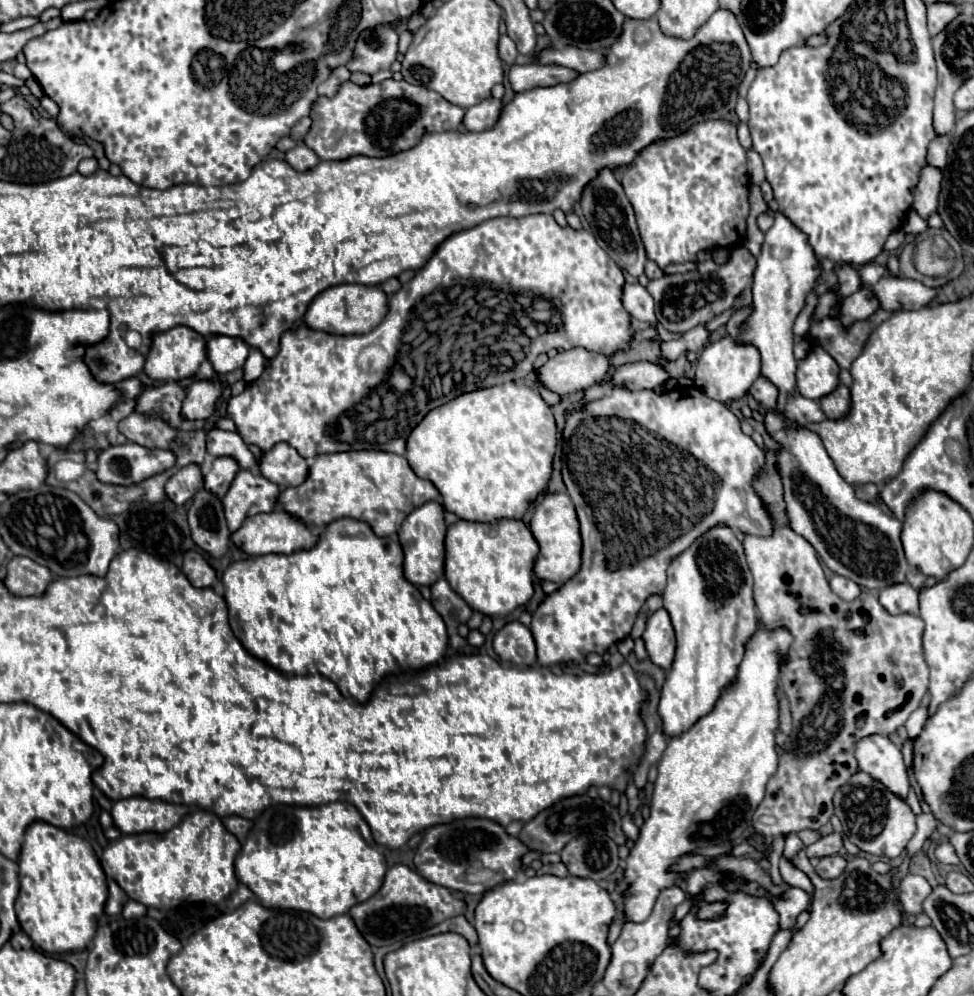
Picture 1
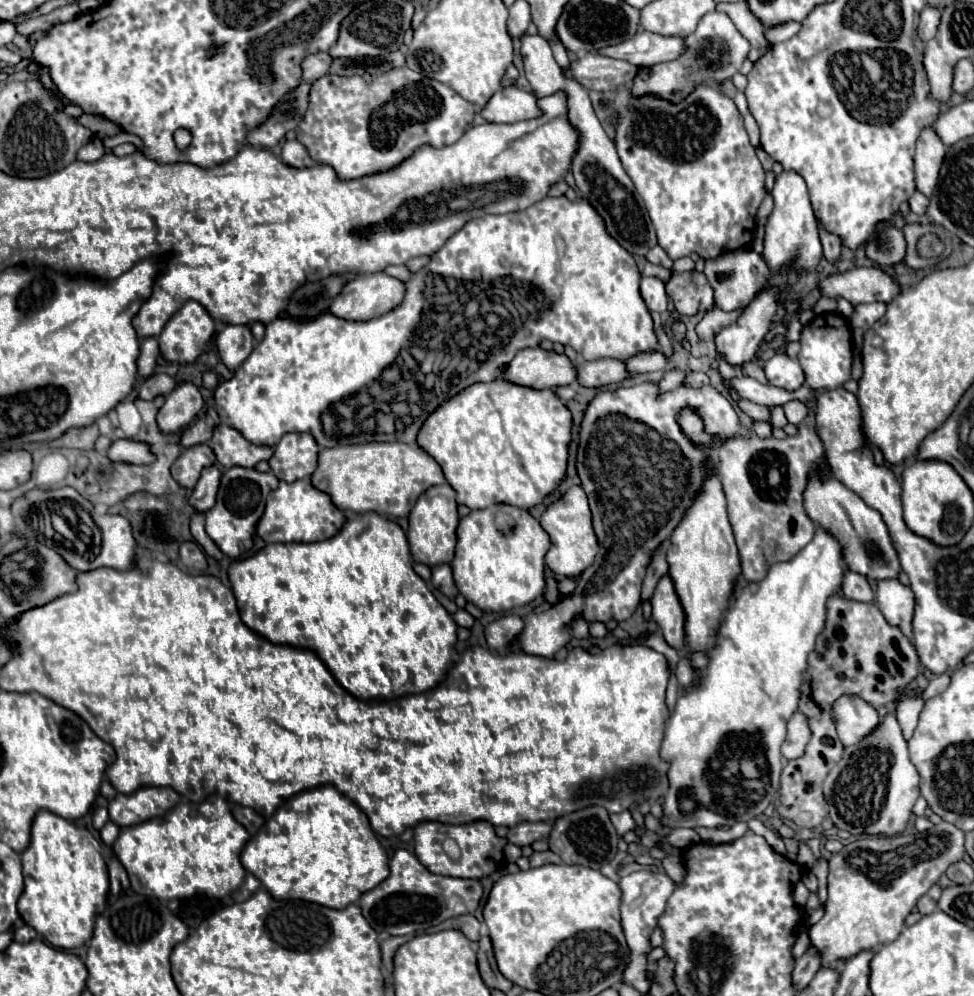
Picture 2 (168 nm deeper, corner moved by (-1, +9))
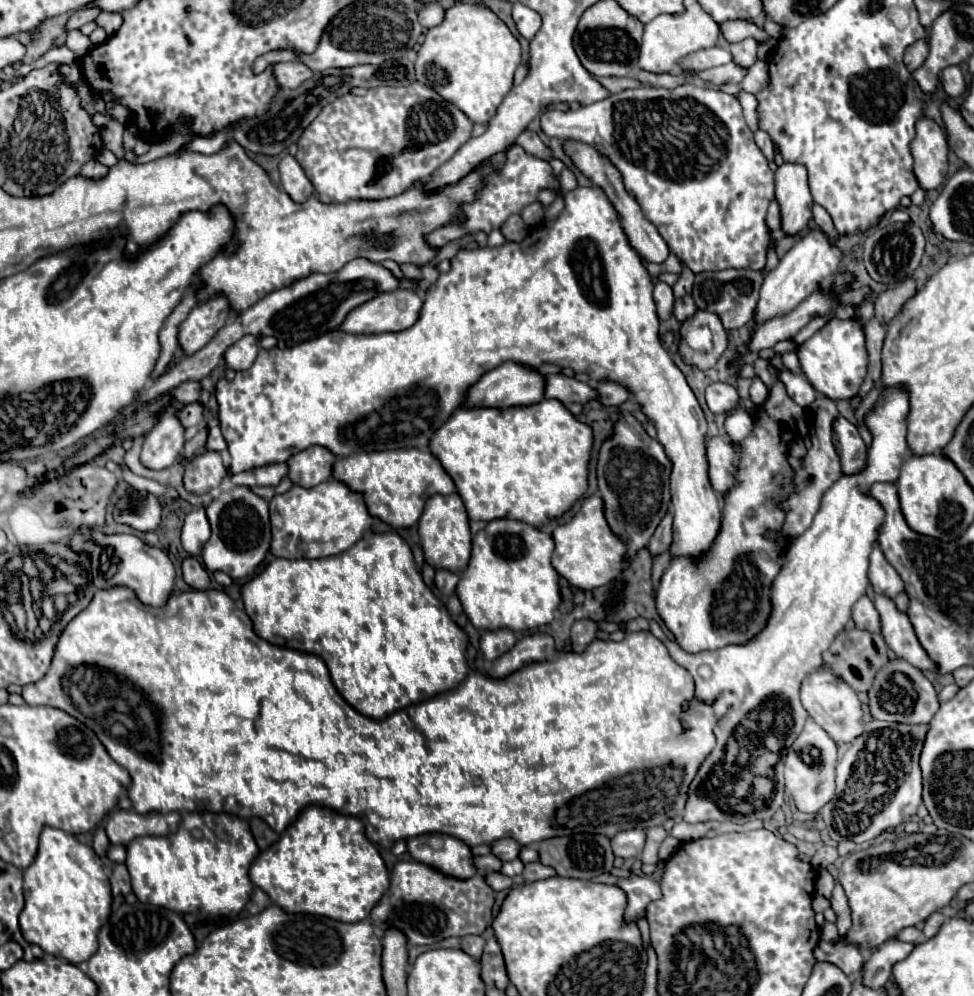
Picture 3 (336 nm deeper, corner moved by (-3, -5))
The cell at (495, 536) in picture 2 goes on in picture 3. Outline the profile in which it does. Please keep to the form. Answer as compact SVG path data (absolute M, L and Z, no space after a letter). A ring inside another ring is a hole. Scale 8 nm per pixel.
M493 520L473 536L473 552L457 584L457 596L479 630L535 630L551 624L561 604L559 574L551 564L555 542L549 534L519 520Z

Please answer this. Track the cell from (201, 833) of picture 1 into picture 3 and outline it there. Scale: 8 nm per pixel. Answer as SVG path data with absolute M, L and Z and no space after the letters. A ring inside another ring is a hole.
M191 812L183 818L179 830L169 836L141 836L127 846L125 866L131 874L135 896L153 906L165 906L175 912L205 910L213 916L237 916L247 904L253 884L249 880L249 866L259 854L249 822L225 812Z

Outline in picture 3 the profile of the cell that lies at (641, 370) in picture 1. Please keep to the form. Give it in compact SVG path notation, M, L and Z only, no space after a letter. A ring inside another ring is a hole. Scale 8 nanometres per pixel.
M549 374L545 376L545 398L555 398L559 402L573 404L573 402L589 402L595 400L595 388L591 384L579 382L575 378L567 378L563 374Z

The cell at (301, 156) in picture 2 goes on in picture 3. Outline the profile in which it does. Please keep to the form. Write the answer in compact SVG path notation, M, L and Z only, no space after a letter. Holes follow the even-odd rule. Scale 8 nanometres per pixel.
M285 154L283 160L279 162L279 172L281 172L281 186L293 198L293 202L305 202L309 196L315 194L313 184L297 164L297 160L291 154Z

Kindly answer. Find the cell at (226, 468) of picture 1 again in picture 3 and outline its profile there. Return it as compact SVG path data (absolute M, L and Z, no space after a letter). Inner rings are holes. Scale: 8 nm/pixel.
M197 508L197 512L189 512L185 516L183 528L181 528L181 544L189 556L199 558L205 542L209 540L211 528L205 516L203 508Z

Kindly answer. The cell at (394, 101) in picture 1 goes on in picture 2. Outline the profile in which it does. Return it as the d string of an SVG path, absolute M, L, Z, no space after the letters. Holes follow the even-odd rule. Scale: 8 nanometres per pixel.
M407 66L379 74L371 82L365 82L361 76L327 74L311 84L309 108L297 126L297 140L307 146L309 156L315 162L333 166L341 180L349 180L389 170L401 164L407 156L413 154L415 148L423 144L443 148L457 142L471 126L473 114L475 104L461 98L453 88L445 86L443 82L431 80L419 72L413 72Z

